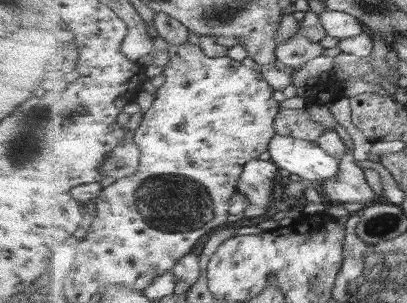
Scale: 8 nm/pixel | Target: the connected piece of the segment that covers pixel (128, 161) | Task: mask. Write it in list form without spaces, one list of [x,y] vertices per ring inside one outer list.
[[[132,142],[119,143],[103,161],[102,171],[119,181],[135,174],[141,166],[141,147]]]

